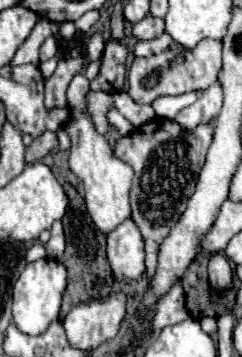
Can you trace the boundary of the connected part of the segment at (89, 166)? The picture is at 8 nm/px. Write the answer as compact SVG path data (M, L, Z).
M80 72L72 78L68 86L68 110L70 118L64 126L64 130L70 136L70 170L72 174L84 184L84 200L88 214L92 216L94 224L100 228L100 232L108 234L112 228L116 228L120 222L131 218L130 206L130 186L134 178L134 170L130 164L122 162L112 154L112 146L108 140L96 132L90 116L86 114L86 102L88 102L88 92L90 92L90 80Z

